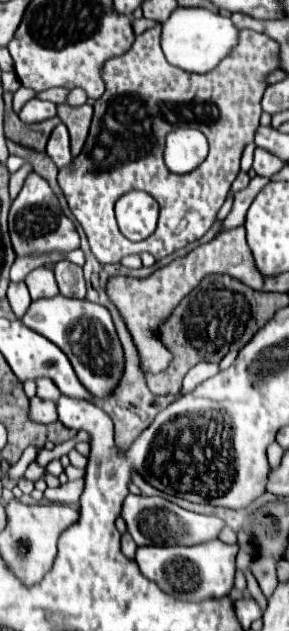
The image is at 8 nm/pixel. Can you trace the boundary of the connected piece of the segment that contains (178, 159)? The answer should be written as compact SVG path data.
M175 129L167 137L165 163L175 173L197 169L199 161L207 157L207 141L195 129Z

